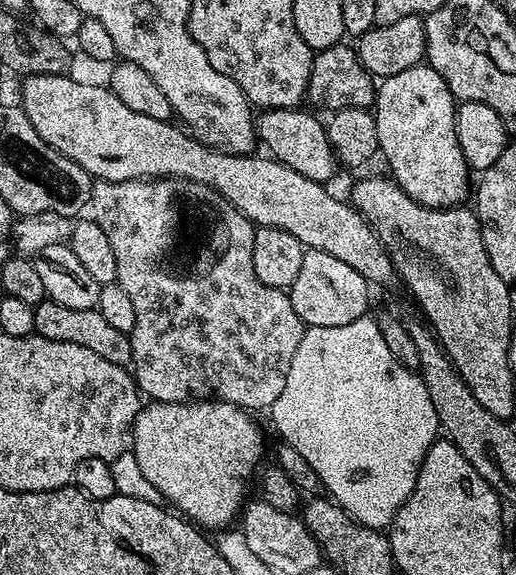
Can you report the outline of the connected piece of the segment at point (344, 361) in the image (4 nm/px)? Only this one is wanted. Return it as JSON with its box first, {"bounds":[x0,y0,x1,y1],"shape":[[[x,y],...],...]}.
{"bounds":[269,316,441,530],"shape":[[[364,316],[357,320],[353,320],[353,324],[341,324],[341,328],[321,328],[320,326],[308,326],[304,329],[303,335],[301,336],[301,344],[297,344],[297,352],[293,352],[293,364],[289,364],[289,376],[285,376],[285,389],[281,392],[281,396],[277,396],[277,400],[269,408],[269,415],[275,421],[275,426],[279,429],[279,434],[286,445],[293,447],[297,452],[301,452],[301,456],[305,456],[305,460],[309,460],[309,465],[312,466],[313,472],[317,472],[322,489],[326,491],[328,495],[333,499],[341,509],[346,512],[350,518],[354,518],[356,522],[360,522],[362,526],[368,526],[374,530],[383,530],[384,528],[390,527],[393,519],[397,516],[397,512],[402,506],[407,503],[407,497],[413,492],[413,488],[417,484],[417,476],[419,475],[419,469],[421,464],[425,460],[425,456],[429,452],[429,448],[434,444],[435,441],[440,437],[441,427],[437,420],[437,411],[433,409],[433,400],[429,400],[429,392],[425,388],[422,378],[419,377],[416,371],[411,370],[405,364],[401,364],[397,360],[397,356],[393,356],[393,352],[389,352],[389,347],[385,344],[385,336],[381,336],[381,328],[379,327],[378,321],[371,316]]]}

